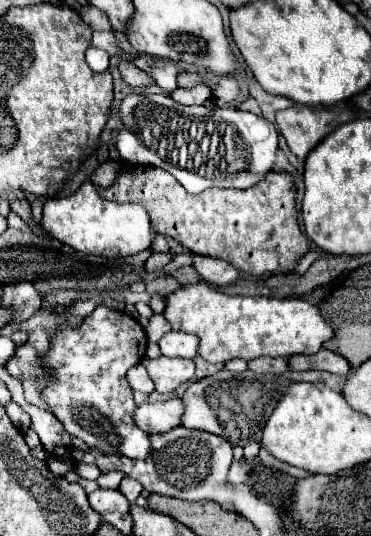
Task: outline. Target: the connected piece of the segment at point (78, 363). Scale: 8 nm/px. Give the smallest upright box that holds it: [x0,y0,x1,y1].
[43,305,151,459]

